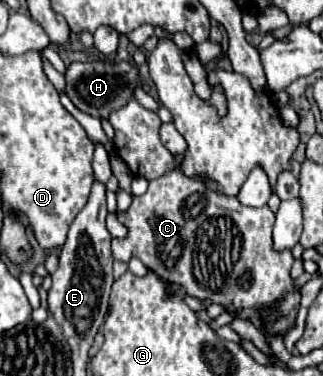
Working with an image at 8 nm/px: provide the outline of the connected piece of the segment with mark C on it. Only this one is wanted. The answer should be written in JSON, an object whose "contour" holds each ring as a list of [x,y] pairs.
{"contour":[[[161,176],[159,182],[149,182],[149,192],[143,196],[133,196],[133,204],[119,220],[129,228],[125,240],[113,238],[113,258],[127,262],[131,256],[137,256],[147,268],[153,268],[163,280],[179,284],[185,292],[199,300],[211,300],[223,304],[229,312],[237,312],[241,308],[259,308],[265,304],[275,304],[285,316],[275,322],[273,332],[285,334],[289,326],[293,326],[297,316],[297,306],[301,296],[293,294],[293,278],[289,276],[293,256],[289,250],[275,252],[271,248],[271,228],[275,222],[275,214],[269,206],[263,208],[247,208],[241,206],[237,198],[223,196],[217,190],[211,190],[203,182],[189,180],[187,176]]]}

